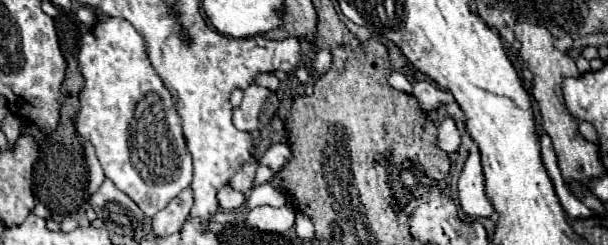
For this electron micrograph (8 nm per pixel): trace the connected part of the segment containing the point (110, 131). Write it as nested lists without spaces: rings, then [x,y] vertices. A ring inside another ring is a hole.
[[[107,18],[83,36],[83,44],[79,50],[79,68],[85,78],[85,86],[79,92],[81,110],[77,116],[77,132],[95,146],[105,176],[113,180],[113,184],[121,192],[125,192],[147,218],[153,218],[183,188],[191,184],[193,172],[181,118],[173,106],[173,98],[153,70],[145,54],[143,38],[127,20],[121,18]]]

